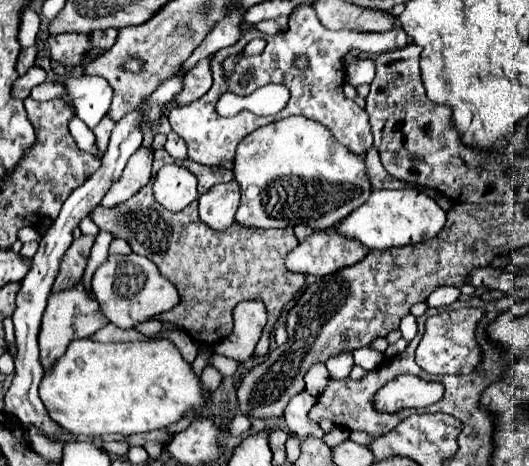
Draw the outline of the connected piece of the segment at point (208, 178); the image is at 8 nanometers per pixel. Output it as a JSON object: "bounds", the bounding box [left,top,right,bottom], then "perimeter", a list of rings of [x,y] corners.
{"bounds":[183,158,233,194],"perimeter":[[[189,158],[183,164],[185,164],[187,170],[191,170],[197,176],[197,180],[199,180],[199,186],[197,186],[199,194],[207,192],[211,188],[211,182],[217,182],[217,176],[221,176],[221,174],[233,174],[231,170],[225,170],[225,168],[209,168],[205,164],[195,164]]]}

